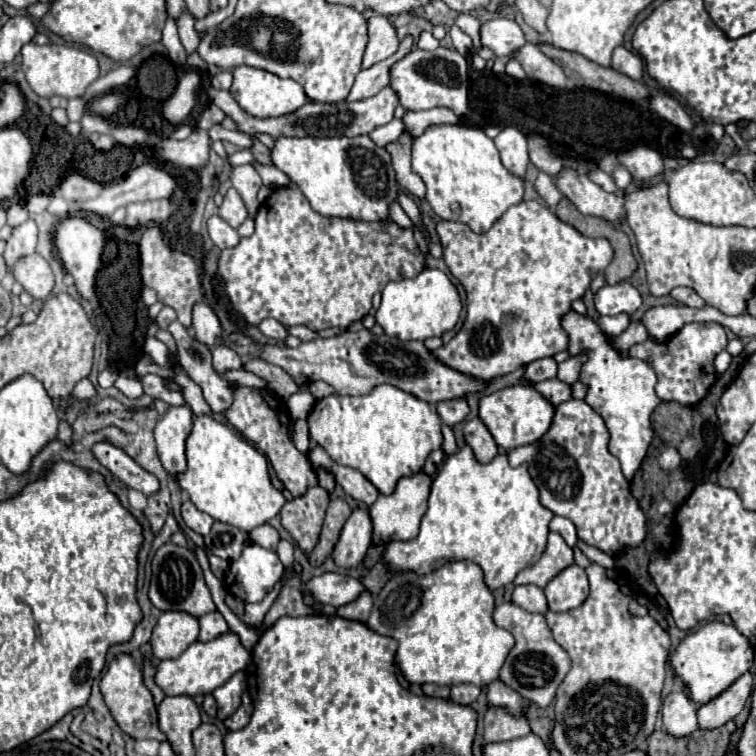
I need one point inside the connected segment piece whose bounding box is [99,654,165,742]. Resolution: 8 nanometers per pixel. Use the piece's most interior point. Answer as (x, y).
(130, 703)

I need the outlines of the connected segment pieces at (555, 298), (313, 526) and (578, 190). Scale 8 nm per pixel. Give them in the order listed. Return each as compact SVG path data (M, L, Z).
M535 200L511 206L489 232L475 234L467 224L441 222L437 234L443 246L443 260L449 272L467 290L467 318L463 328L449 344L437 350L437 356L451 368L479 380L493 380L515 372L539 358L555 356L567 350L569 336L561 326L563 316L571 310L571 302L585 296L591 280L609 266L613 248L605 238L587 238L573 226L561 222L549 208Z
M313 486L303 496L297 496L287 502L281 510L283 528L307 556L319 540L327 504L329 492L321 486Z
M563 168L555 178L555 186L563 196L567 196L581 214L599 216L617 224L623 210L623 196L615 196L597 186L589 176L577 174L573 168Z

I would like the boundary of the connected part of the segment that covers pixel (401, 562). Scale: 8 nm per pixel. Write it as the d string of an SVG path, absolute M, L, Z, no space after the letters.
M463 446L455 454L451 454L437 472L431 484L429 508L421 518L419 534L413 540L395 540L393 544L389 544L389 548L385 548L385 564L389 564L389 568L393 570L411 570L417 574L427 574L435 566L439 568L449 560L471 560L481 566L485 574L485 584L495 590L511 582L519 570L533 566L541 558L549 534L547 526L553 516L555 514L539 502L539 490L529 474L527 464L511 468L507 452L499 452L491 462L481 464L475 458L473 450L469 446Z

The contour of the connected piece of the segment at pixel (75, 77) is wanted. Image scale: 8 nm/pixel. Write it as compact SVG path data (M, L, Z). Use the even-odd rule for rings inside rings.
M33 42L25 44L21 50L23 62L21 68L25 72L25 78L31 86L31 90L39 96L63 96L63 98L79 98L83 96L85 88L99 78L99 64L97 58L81 48L73 48L73 46L55 46L55 44L47 44L47 46L37 46Z

